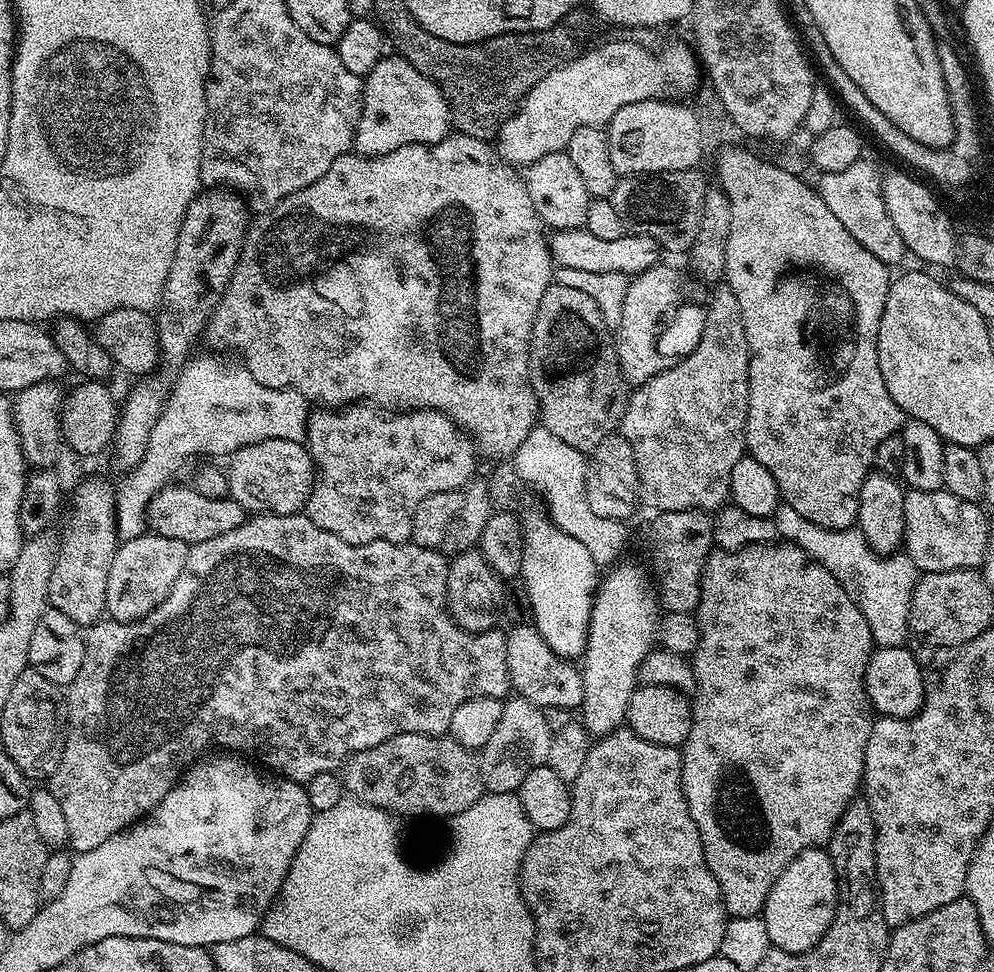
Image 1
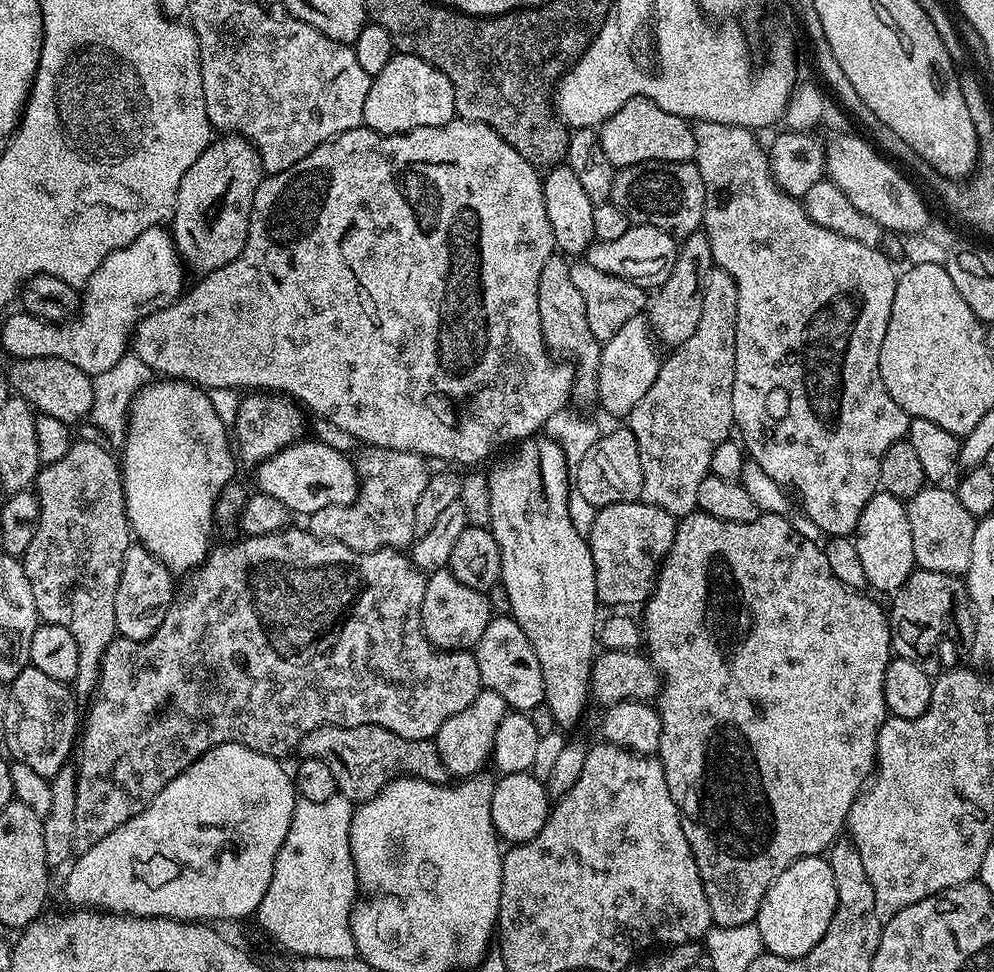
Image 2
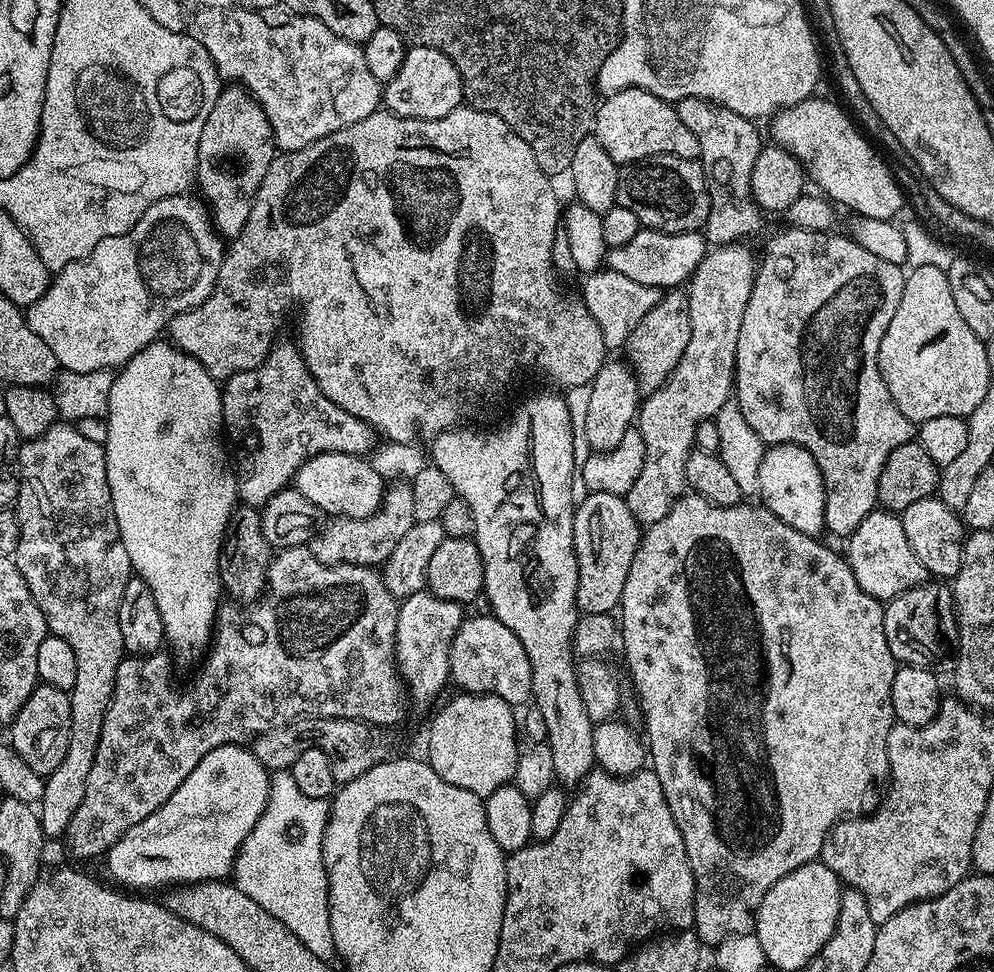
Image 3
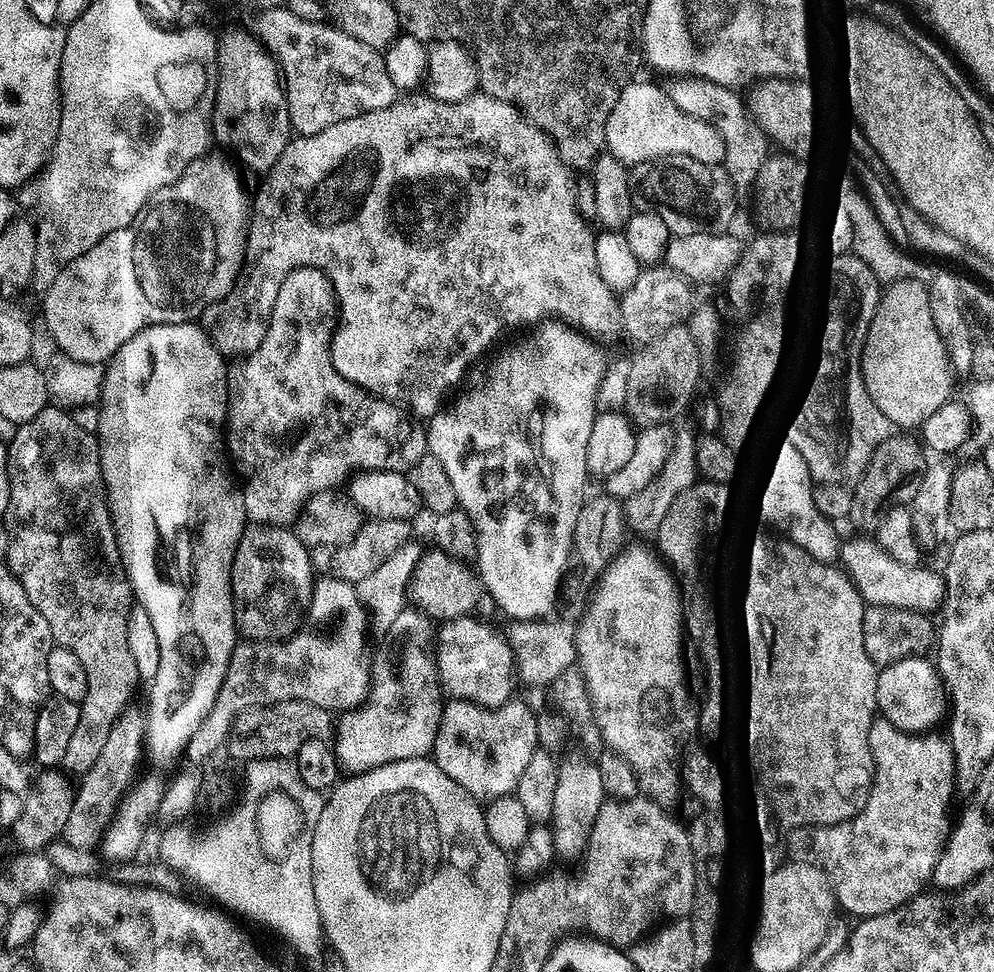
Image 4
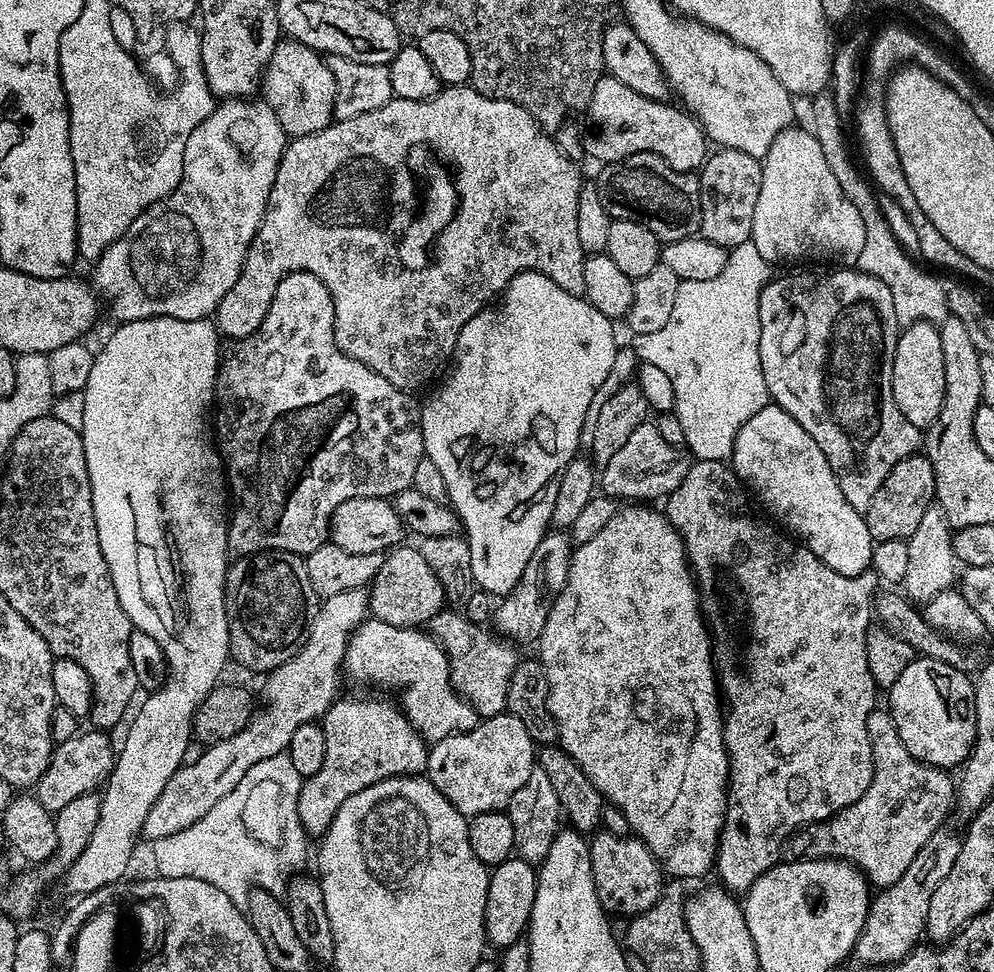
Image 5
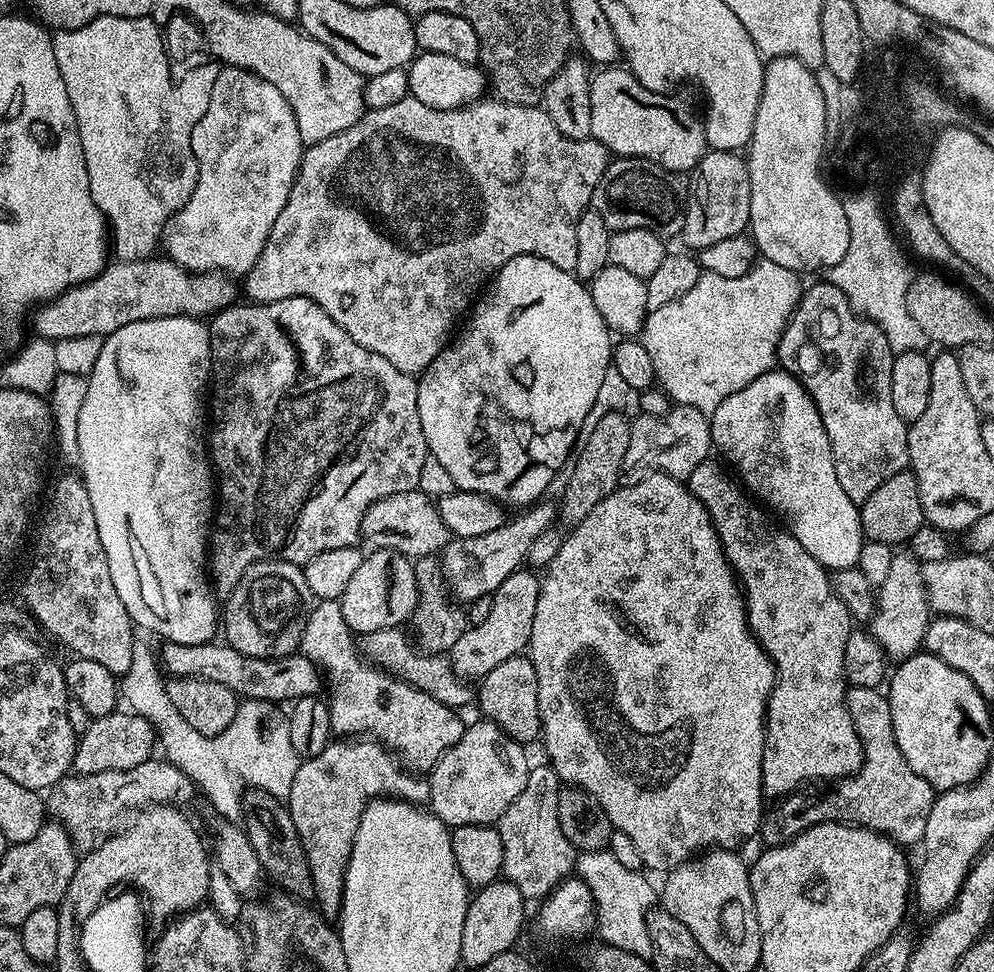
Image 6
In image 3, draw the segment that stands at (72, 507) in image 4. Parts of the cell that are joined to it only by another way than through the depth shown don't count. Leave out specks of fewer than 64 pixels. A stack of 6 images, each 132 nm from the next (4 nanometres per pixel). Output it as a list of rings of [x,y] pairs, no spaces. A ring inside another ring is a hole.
[[[57,422],[46,430],[46,434],[21,443],[18,471],[20,492],[16,496],[14,511],[20,534],[14,559],[38,610],[42,610],[49,633],[70,642],[78,662],[78,682],[74,682],[70,693],[70,746],[66,746],[66,758],[62,758],[58,770],[45,779],[44,793],[38,805],[45,837],[63,837],[70,826],[70,818],[74,818],[78,806],[82,806],[86,782],[90,770],[94,770],[94,754],[98,754],[98,738],[102,738],[102,722],[106,722],[106,710],[114,694],[118,666],[126,655],[122,630],[118,630],[118,606],[122,606],[122,594],[126,594],[128,580],[134,573],[110,498],[103,444],[90,442],[79,433],[75,423]]]

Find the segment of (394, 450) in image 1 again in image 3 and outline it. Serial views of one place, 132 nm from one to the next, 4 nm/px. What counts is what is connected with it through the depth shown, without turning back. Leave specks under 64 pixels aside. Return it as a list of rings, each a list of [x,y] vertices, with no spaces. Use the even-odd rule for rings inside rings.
[[[408,482],[389,483],[379,512],[366,518],[337,516],[329,521],[329,524],[324,529],[321,527],[310,541],[314,558],[318,558],[324,564],[357,564],[367,568],[383,566],[390,558],[390,554],[394,554],[394,546],[402,542],[406,530],[410,530],[416,523],[414,490]]]

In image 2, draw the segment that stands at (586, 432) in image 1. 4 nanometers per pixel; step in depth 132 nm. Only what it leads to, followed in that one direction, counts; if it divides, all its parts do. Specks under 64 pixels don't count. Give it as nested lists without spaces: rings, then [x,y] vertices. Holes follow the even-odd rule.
[[[554,254],[546,258],[546,266],[542,266],[542,274],[538,278],[538,314],[544,343],[552,350],[560,348],[562,355],[569,356],[564,358],[574,365],[572,395],[575,403],[593,403],[598,394],[598,366],[602,344],[594,338],[594,334],[590,334],[590,322],[586,322],[586,305],[582,303],[582,293],[570,278],[570,264],[563,255]]]

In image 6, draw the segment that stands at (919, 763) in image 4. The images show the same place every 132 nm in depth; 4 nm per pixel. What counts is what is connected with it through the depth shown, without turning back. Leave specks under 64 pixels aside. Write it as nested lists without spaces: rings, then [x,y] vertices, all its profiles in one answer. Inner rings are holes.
[[[849,687],[846,692],[846,699],[848,701],[848,709],[850,710],[850,718],[854,722],[854,726],[858,730],[858,738],[864,742],[864,761],[862,766],[853,776],[845,776],[843,780],[835,781],[834,786],[829,792],[820,792],[815,796],[814,793],[804,793],[804,790],[797,790],[791,796],[785,796],[777,799],[776,804],[767,809],[764,813],[764,818],[760,822],[760,831],[758,833],[759,839],[764,839],[763,842],[767,847],[777,848],[780,844],[785,844],[793,840],[798,834],[802,834],[808,828],[818,828],[821,826],[855,826],[857,828],[868,828],[871,832],[878,832],[881,836],[888,837],[889,840],[894,841],[898,846],[909,846],[908,844],[919,845],[924,839],[924,831],[926,830],[926,818],[930,818],[930,806],[935,802],[937,793],[930,786],[930,782],[926,782],[926,778],[918,778],[918,774],[914,774],[914,770],[910,770],[910,762],[906,762],[906,758],[902,758],[902,750],[898,750],[898,742],[894,738],[894,726],[890,718],[890,702],[887,695],[880,688],[854,688]]]

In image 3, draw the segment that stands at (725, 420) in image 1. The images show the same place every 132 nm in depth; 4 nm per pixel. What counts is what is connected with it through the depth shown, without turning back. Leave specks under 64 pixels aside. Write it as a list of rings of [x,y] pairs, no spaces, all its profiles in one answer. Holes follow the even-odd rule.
[[[744,242],[722,244],[704,253],[702,262],[686,285],[690,342],[686,345],[678,366],[674,366],[670,378],[666,378],[666,382],[658,390],[647,393],[638,409],[638,427],[642,442],[646,442],[646,458],[634,486],[628,488],[626,501],[630,514],[641,526],[651,526],[666,518],[676,501],[685,495],[684,471],[688,455],[692,453],[696,443],[695,428],[702,421],[715,418],[733,395],[738,334],[742,330],[742,314],[746,314],[746,302],[750,302],[750,294],[754,290],[758,267],[757,257],[752,257],[752,252],[746,245]]]

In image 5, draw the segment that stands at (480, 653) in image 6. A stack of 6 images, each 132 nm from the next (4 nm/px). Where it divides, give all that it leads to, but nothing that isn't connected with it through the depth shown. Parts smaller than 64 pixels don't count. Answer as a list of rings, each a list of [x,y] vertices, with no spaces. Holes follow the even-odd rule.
[[[564,530],[549,531],[538,542],[534,554],[530,554],[530,562],[526,562],[526,570],[522,570],[522,578],[518,578],[518,586],[503,597],[496,605],[494,613],[495,631],[501,637],[515,642],[517,645],[539,641],[542,630],[546,626],[546,618],[568,577],[568,563],[572,560],[574,545],[569,540],[569,533]]]

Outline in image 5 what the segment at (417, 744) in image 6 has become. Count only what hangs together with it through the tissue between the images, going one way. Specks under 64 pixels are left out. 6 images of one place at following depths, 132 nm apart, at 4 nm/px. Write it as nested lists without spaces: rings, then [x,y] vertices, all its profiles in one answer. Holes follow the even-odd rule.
[[[365,618],[348,638],[343,671],[347,679],[349,676],[360,684],[372,683],[380,688],[393,688],[394,691],[400,692],[398,703],[425,742],[435,742],[453,736],[456,732],[469,732],[481,721],[480,715],[463,697],[457,695],[451,684],[451,670],[442,644],[420,628],[399,628],[390,626],[390,622]]]

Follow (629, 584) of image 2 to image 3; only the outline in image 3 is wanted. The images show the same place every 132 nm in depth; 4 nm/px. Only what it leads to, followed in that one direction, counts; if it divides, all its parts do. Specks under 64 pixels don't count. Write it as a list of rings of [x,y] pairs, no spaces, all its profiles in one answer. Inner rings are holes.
[[[594,492],[589,493],[586,498],[581,506],[579,503],[572,516],[572,533],[579,570],[576,607],[582,614],[611,613],[619,605],[625,579],[629,577],[634,554],[642,539],[642,528],[630,514],[628,503],[623,497]]]

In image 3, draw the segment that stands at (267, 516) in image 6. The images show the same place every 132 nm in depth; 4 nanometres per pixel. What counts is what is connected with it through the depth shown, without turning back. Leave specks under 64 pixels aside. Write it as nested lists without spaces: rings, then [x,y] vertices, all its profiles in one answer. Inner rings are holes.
[[[281,342],[273,343],[272,349],[268,352],[267,358],[262,361],[260,365],[258,365],[254,370],[242,370],[241,372],[235,372],[233,376],[229,376],[227,380],[223,381],[222,384],[222,410],[224,411],[224,432],[226,433],[227,439],[230,441],[232,439],[232,444],[236,447],[236,456],[234,452],[234,471],[236,473],[236,491],[238,493],[239,499],[243,501],[245,505],[248,506],[262,506],[265,504],[270,498],[274,498],[274,494],[278,494],[283,491],[284,488],[289,487],[295,481],[296,472],[302,465],[304,465],[304,461],[311,458],[311,456],[316,456],[320,452],[355,452],[357,454],[368,454],[371,453],[374,448],[376,448],[378,444],[378,433],[376,429],[371,428],[367,422],[365,422],[362,418],[354,418],[354,414],[350,414],[346,410],[342,410],[342,406],[338,406],[334,402],[330,402],[330,398],[326,398],[326,394],[322,394],[322,390],[318,386],[318,382],[313,376],[310,374],[310,370],[306,366],[306,362],[304,361],[304,355],[300,352],[299,347],[295,343],[292,344],[280,344]]]

